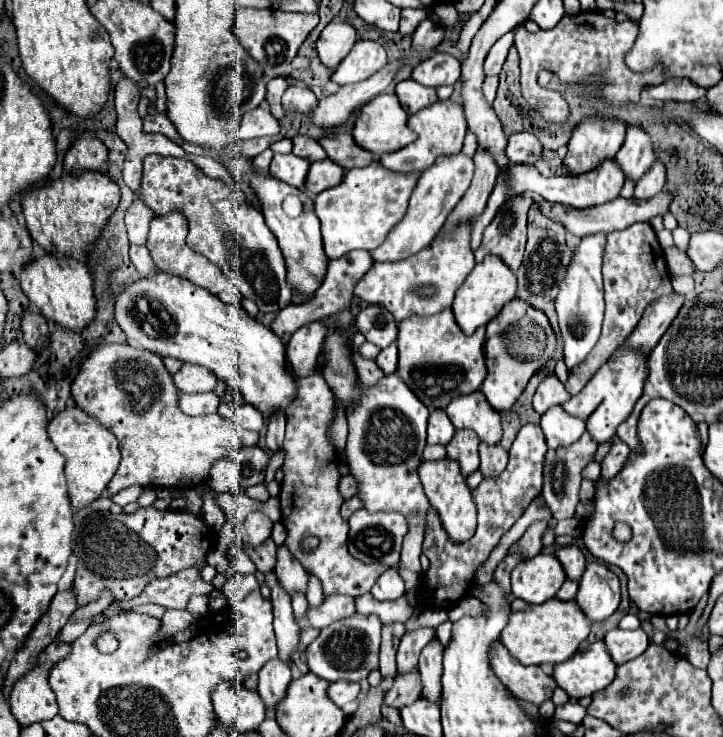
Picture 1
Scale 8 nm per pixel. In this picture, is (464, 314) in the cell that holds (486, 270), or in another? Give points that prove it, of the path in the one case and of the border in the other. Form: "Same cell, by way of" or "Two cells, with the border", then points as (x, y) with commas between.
Same cell, by way of (474, 315)

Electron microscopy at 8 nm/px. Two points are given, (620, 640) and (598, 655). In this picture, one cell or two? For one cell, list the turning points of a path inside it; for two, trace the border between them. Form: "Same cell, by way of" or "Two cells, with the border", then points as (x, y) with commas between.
Two cells, with the border (604, 640), (605, 645), (609, 650), (610, 656), (613, 658), (613, 661), (618, 666)

